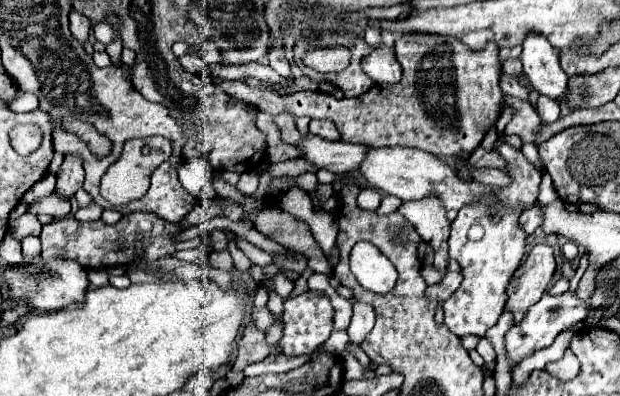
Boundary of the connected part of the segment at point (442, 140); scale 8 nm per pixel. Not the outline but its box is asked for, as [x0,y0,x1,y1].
[220,34,502,156]

